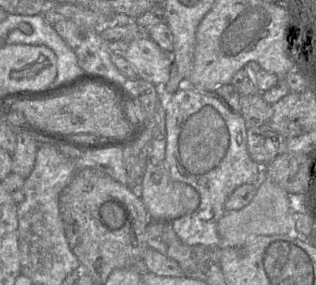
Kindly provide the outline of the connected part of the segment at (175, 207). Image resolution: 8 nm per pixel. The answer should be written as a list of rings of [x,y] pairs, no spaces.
[[[166,137],[154,138],[150,145],[144,175],[138,186],[138,194],[142,199],[151,220],[172,221],[181,216],[193,213],[200,204],[198,192],[188,184],[174,180],[165,164]]]

